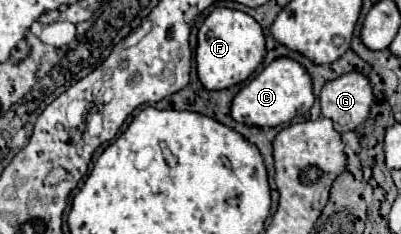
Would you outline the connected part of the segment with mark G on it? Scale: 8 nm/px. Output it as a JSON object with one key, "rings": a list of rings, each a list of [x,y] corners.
{"rings":[[[358,71],[328,81],[320,93],[322,117],[332,119],[340,133],[360,127],[370,113],[372,101],[370,79]]]}

